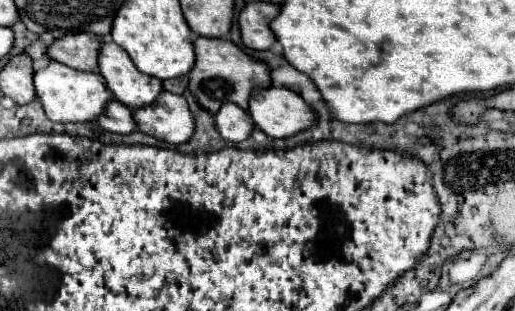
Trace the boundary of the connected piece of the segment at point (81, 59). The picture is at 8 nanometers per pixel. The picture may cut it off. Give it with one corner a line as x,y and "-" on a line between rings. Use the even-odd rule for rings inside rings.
69,33
49,45
49,57
79,71
97,71
101,45
103,41
91,33

